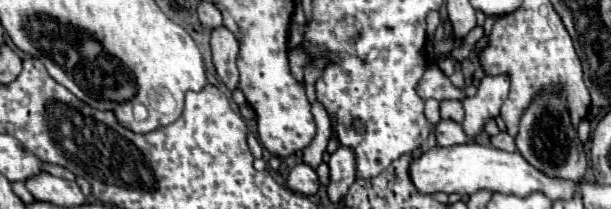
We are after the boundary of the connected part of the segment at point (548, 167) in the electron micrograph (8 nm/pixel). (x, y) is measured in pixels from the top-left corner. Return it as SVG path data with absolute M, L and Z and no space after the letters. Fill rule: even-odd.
M550 86L538 92L526 112L520 118L520 130L518 136L514 138L518 152L524 156L528 164L544 172L546 176L562 178L562 180L572 180L572 182L582 182L586 168L588 168L588 158L584 152L584 144L578 138L578 132L570 120L570 110L568 110L568 100L562 96L560 86Z

